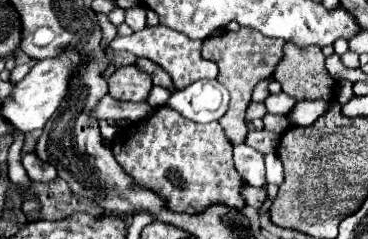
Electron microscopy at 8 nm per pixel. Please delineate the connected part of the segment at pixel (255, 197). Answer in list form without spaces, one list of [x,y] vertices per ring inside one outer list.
[[[244,184],[240,194],[246,200],[246,204],[250,204],[254,208],[260,208],[262,202],[266,200],[266,190],[264,188],[254,188],[254,186],[248,186],[248,184]]]

